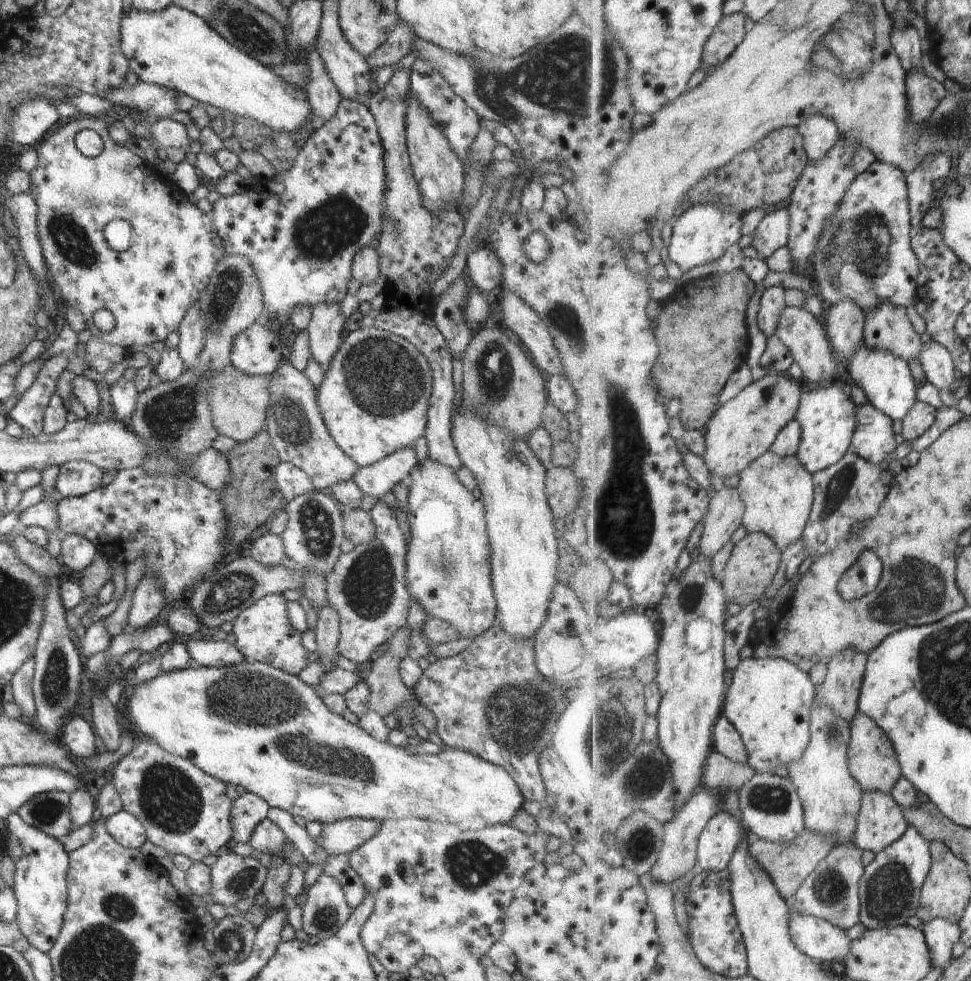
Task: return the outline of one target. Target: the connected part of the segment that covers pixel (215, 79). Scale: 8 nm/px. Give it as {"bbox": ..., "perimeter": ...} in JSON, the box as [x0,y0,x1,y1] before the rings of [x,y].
{"bbox":[119,4,317,133],"perimeter":[[[172,4],[159,11],[141,11],[132,7],[122,13],[119,23],[123,55],[128,59],[129,70],[135,72],[140,81],[174,89],[182,95],[196,98],[198,102],[226,110],[234,117],[258,121],[271,131],[291,133],[310,127],[310,122],[317,125],[304,90],[292,86],[269,67],[228,44],[202,17]]]}

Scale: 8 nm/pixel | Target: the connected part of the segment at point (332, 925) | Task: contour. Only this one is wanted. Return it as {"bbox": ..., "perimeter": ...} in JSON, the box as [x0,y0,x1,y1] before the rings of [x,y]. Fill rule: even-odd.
{"bbox":[301,872,352,940],"perimeter":[[[323,872],[306,890],[306,902],[301,907],[302,930],[319,940],[334,936],[352,912],[340,883]]]}

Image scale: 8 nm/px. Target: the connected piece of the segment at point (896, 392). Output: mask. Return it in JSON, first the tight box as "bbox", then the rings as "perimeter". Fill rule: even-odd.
{"bbox":[848,344,918,421],"perimeter":[[[864,344],[854,353],[848,368],[855,382],[866,392],[868,402],[882,409],[894,420],[903,421],[918,402],[918,385],[912,376],[910,364],[896,353],[884,348],[870,348]]]}

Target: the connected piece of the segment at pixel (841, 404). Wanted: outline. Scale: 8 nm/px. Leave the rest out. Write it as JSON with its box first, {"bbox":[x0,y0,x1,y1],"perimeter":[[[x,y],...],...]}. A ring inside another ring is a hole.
{"bbox":[797,385,859,473],"perimeter":[[[838,385],[807,388],[804,391],[797,419],[802,423],[803,439],[797,454],[802,464],[812,473],[833,467],[852,450],[857,434],[859,406]]]}

